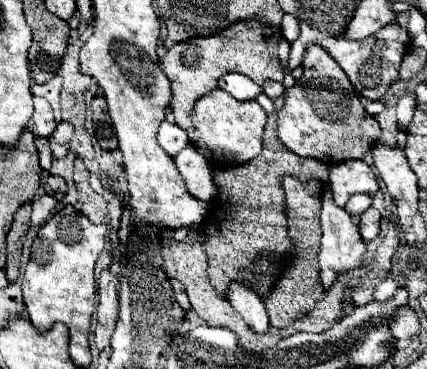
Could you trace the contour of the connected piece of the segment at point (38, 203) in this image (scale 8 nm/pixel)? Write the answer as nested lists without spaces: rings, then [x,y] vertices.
[[[44,195],[34,199],[32,203],[32,225],[40,227],[42,223],[46,223],[52,217],[52,211],[56,207],[56,199],[52,195]]]

